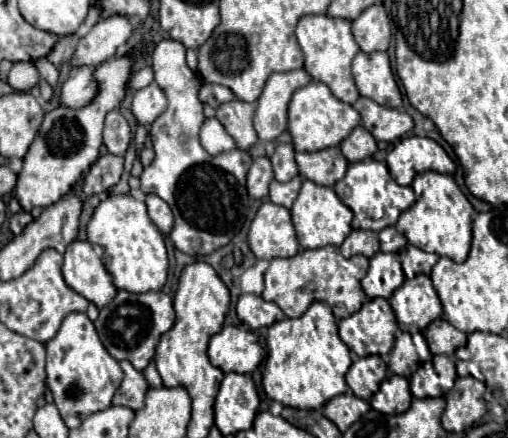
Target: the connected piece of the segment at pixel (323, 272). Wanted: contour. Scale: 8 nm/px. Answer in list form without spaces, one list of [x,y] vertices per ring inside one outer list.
[[[327,245],[321,249],[303,249],[295,257],[273,259],[265,273],[265,291],[261,297],[277,303],[287,317],[301,317],[313,301],[329,305],[337,319],[349,317],[367,301],[367,295],[361,289],[361,277],[365,275],[369,261],[365,257],[345,259],[337,251],[337,247]]]

